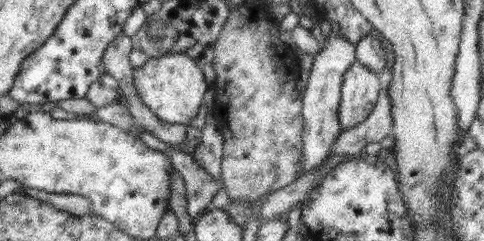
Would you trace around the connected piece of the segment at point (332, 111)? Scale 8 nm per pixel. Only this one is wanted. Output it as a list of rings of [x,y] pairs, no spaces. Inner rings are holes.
[[[325,31],[324,34],[326,35],[324,46],[314,58],[309,84],[302,97],[303,154],[302,169],[298,177],[307,171],[317,171],[317,168],[329,158],[330,148],[336,138],[347,130],[338,122],[338,112],[344,75],[356,61],[356,48],[340,32]]]

